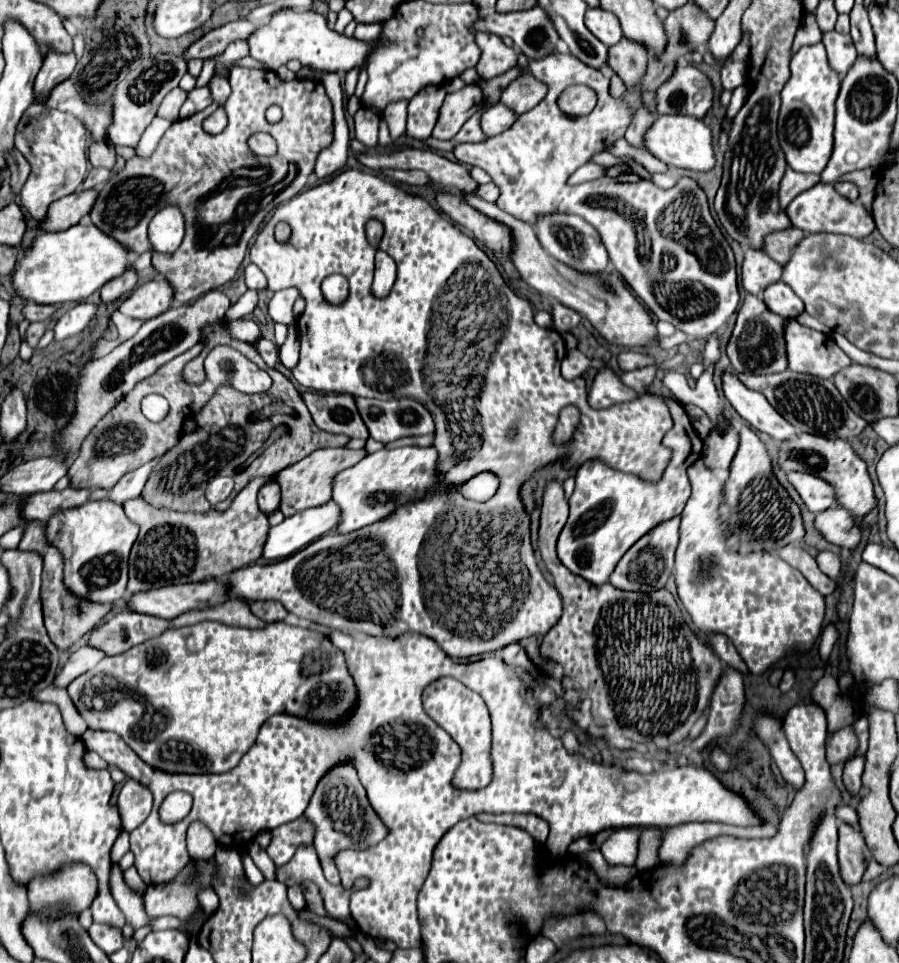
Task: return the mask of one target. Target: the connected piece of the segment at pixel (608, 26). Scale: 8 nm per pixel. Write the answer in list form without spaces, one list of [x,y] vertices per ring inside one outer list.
[[[600,7],[586,11],[586,27],[608,47],[616,45],[622,39],[622,29],[620,29],[618,17]]]

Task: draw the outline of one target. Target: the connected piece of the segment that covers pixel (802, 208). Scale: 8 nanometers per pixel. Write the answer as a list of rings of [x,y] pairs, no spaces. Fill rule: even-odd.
[[[820,183],[814,185],[812,189],[800,193],[786,209],[790,221],[794,227],[808,231],[808,233],[840,233],[840,235],[850,235],[856,239],[868,237],[874,233],[876,223],[872,221],[872,213],[858,201],[848,201],[846,197],[840,197],[834,189],[834,185]]]

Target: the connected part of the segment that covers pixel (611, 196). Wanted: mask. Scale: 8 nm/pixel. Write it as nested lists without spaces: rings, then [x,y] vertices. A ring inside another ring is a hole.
[[[552,53],[544,61],[530,61],[528,69],[532,71],[532,75],[536,75],[540,81],[544,81],[550,87],[548,95],[534,109],[520,115],[520,119],[506,133],[496,135],[494,139],[486,139],[482,143],[456,145],[454,155],[457,161],[466,163],[470,167],[484,169],[500,187],[500,199],[496,201],[496,205],[530,225],[534,225],[538,215],[548,215],[554,211],[574,213],[584,217],[600,233],[602,243],[606,245],[616,271],[626,279],[626,283],[634,289],[634,293],[642,299],[642,303],[660,321],[668,321],[676,329],[682,329],[686,335],[696,339],[708,339],[710,335],[720,331],[722,325],[728,321],[728,317],[736,311],[740,301],[738,273],[736,273],[734,253],[708,211],[708,201],[704,191],[698,187],[696,181],[688,177],[680,179],[676,187],[664,191],[656,187],[652,181],[640,179],[638,175],[632,173],[614,179],[604,177],[584,185],[568,185],[568,177],[578,167],[588,163],[592,155],[604,151],[616,139],[624,137],[636,109],[630,109],[622,97],[614,99],[608,93],[608,79],[598,69],[584,65],[572,55]],[[572,83],[594,85],[594,91],[598,93],[598,105],[590,115],[570,117],[558,109],[556,105],[558,95]]]

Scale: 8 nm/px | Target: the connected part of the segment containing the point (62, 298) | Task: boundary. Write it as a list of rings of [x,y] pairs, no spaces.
[[[76,225],[58,233],[38,233],[28,247],[20,247],[18,263],[12,273],[12,287],[16,295],[24,301],[34,301],[38,305],[60,305],[66,301],[84,301],[96,289],[100,289],[110,279],[118,277],[132,265],[132,255],[116,239],[102,233],[96,225]]]

